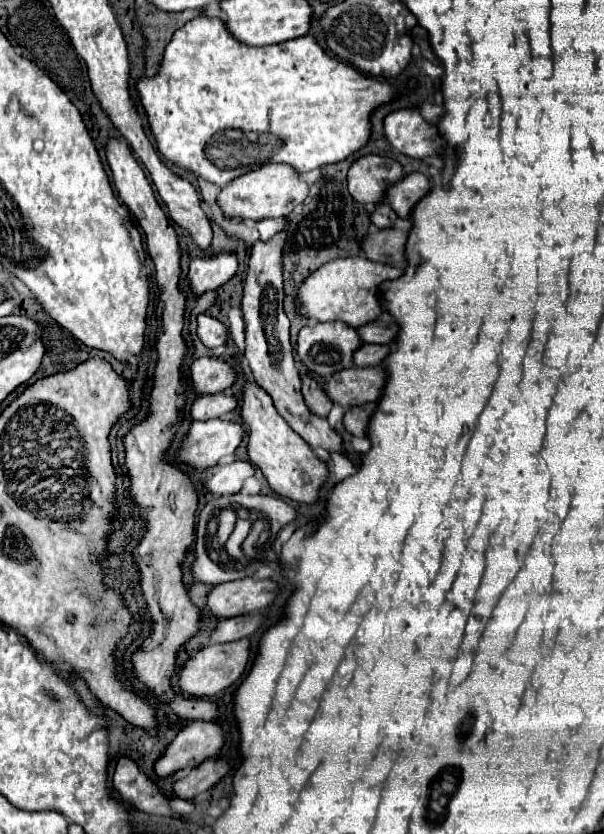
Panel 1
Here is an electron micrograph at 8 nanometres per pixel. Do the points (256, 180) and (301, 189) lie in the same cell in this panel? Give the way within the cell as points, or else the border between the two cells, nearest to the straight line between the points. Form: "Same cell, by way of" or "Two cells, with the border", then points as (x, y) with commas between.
Same cell, by way of (278, 191)

